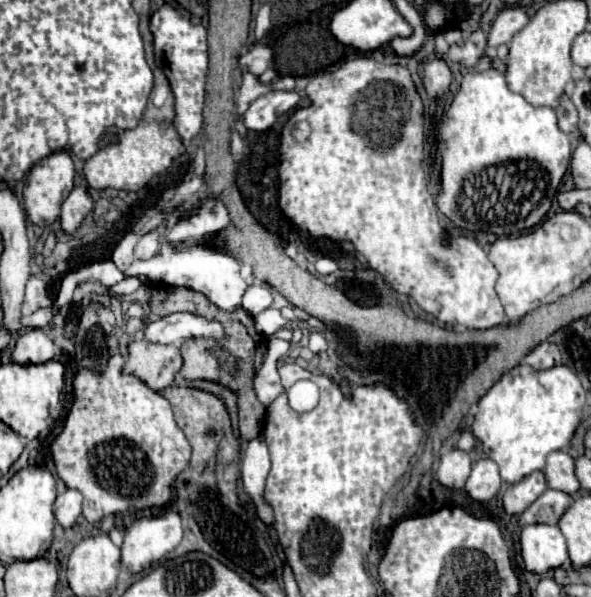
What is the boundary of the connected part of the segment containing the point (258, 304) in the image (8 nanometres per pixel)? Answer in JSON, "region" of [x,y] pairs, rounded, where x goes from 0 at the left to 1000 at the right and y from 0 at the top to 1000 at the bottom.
{"region":[[[431,474],[421,481],[418,494],[415,494],[415,518],[425,524],[425,528],[435,528],[448,518],[455,518],[462,508],[462,497],[455,491],[455,481],[445,477],[445,474]]]}

